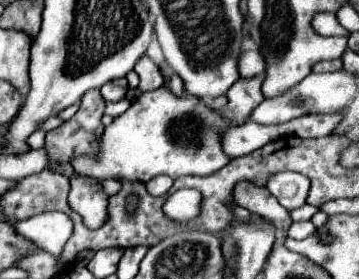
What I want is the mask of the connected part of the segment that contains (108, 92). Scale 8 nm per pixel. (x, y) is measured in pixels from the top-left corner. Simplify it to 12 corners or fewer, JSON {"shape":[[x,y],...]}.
{"shape":[[125,78],[111,80],[101,86],[107,102],[123,100],[127,94]]}

